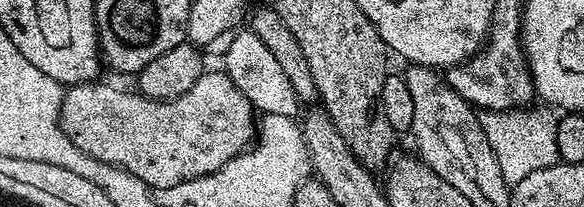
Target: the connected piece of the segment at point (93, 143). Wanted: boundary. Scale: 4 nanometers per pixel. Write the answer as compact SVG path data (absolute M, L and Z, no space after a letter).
M203 71L192 90L171 100L149 100L137 91L125 92L122 88L102 83L76 84L63 91L60 117L62 133L84 154L105 164L123 168L153 188L171 188L201 176L210 176L255 143L254 108L227 78L225 71Z

